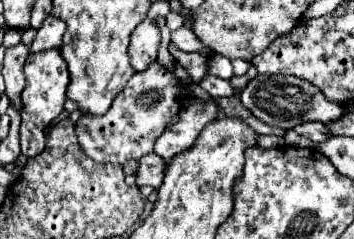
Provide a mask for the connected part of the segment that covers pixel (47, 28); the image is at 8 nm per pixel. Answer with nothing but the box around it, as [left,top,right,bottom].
[30,16,66,52]

